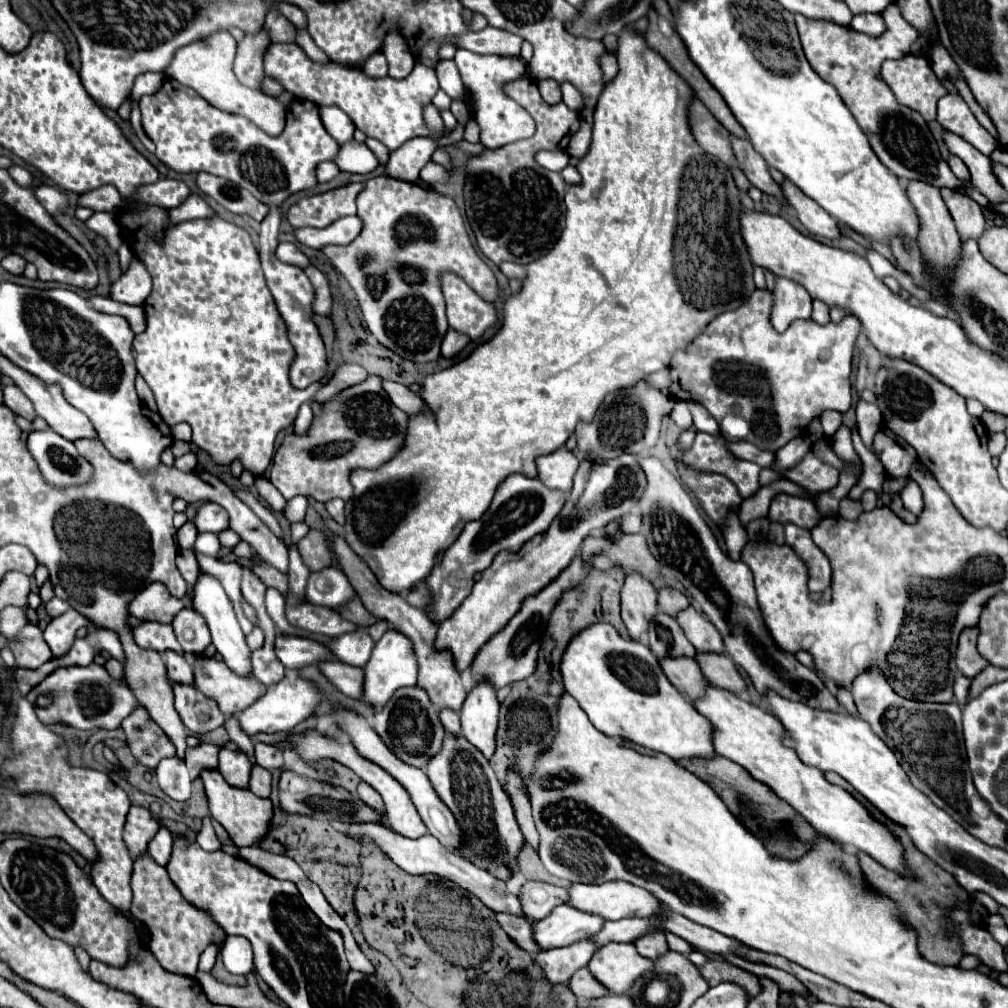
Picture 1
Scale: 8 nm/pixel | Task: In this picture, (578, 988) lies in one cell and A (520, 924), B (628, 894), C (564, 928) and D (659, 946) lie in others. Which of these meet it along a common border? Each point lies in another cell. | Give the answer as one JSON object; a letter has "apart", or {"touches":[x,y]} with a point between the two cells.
{"A":"apart","B":"apart","C":"apart","D":"apart"}

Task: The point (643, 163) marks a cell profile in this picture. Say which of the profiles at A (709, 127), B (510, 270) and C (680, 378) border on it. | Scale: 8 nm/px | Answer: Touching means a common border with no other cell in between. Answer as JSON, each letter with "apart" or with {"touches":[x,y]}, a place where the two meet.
{"A":{"touches":[697,141]},"B":{"touches":[525,273]},"C":{"touches":[706,325]}}

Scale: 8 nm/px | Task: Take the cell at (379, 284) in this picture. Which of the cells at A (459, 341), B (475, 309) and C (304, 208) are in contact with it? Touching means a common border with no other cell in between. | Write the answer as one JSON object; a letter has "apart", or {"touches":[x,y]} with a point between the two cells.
{"A":{"touches":[441,341]},"B":{"touches":[442,292]},"C":{"touches":[357,197]}}

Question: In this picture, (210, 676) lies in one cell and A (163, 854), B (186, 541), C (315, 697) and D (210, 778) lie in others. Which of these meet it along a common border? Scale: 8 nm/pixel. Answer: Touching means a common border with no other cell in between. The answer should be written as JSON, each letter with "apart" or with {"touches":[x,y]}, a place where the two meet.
{"A":"apart","B":"apart","C":{"touches":[252,704]},"D":"apart"}

